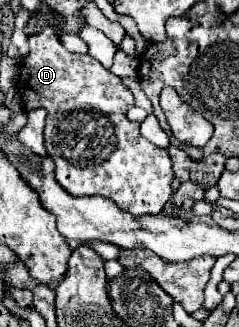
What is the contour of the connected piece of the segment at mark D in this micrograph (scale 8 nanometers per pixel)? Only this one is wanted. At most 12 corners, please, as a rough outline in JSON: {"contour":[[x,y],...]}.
{"contour":[[28,36],[24,110],[72,196],[134,216],[172,196],[164,148],[126,118],[122,78]]}

